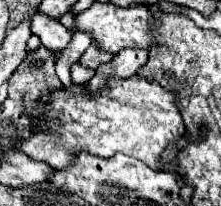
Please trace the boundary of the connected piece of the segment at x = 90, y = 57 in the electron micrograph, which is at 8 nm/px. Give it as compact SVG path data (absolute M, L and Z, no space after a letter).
M90 45L90 47L86 49L86 53L80 57L80 63L82 63L84 67L92 67L92 69L96 69L98 65L108 63L112 57L114 57L114 55L104 53L104 51L98 51L94 45Z

